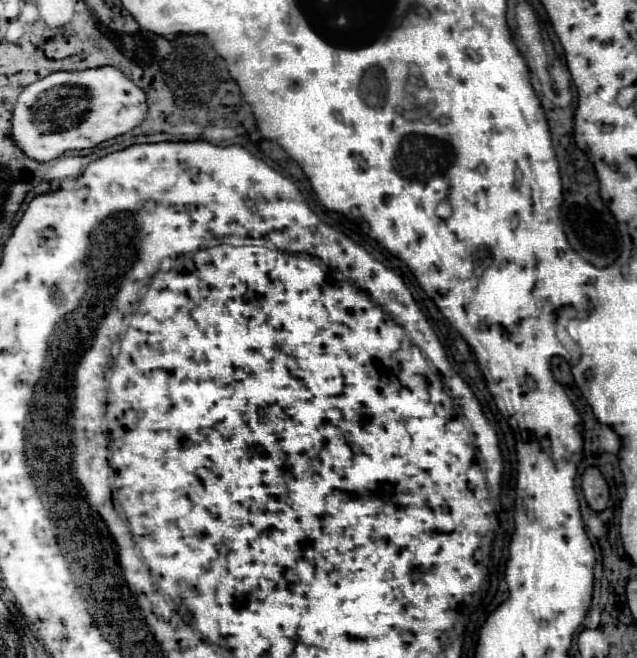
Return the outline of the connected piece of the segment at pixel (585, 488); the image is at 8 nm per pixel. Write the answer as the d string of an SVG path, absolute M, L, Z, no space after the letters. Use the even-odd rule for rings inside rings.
M588 467L582 475L582 493L590 505L590 509L594 511L604 511L610 499L610 491L608 485L602 477L602 473L598 471L598 467Z

